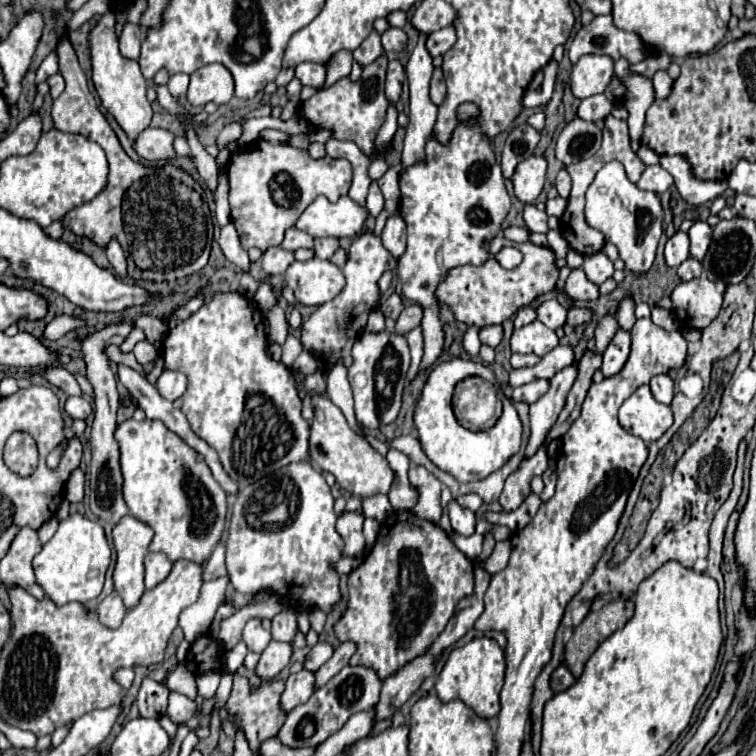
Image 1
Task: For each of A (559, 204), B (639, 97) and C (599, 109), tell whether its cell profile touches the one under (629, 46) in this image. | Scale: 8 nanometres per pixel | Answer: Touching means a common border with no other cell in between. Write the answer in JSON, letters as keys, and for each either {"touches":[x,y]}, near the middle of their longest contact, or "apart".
{"A":"apart","B":{"touches":[623,58]},"C":"apart"}

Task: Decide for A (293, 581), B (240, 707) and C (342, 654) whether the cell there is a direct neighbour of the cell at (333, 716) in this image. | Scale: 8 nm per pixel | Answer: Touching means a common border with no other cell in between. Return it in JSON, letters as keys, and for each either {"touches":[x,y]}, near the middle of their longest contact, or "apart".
{"A":"apart","B":{"touches":[281,724]},"C":{"touches":[332,677]}}

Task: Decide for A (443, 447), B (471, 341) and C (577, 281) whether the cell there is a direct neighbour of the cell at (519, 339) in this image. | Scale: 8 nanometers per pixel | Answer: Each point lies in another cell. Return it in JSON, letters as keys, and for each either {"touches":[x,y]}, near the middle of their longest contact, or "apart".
{"A":"apart","B":"apart","C":"apart"}

